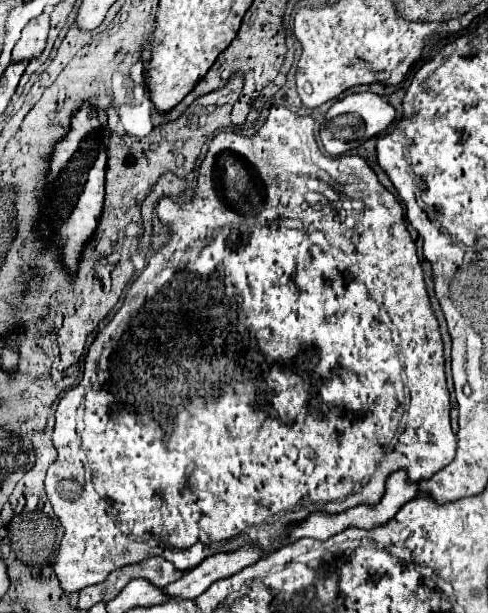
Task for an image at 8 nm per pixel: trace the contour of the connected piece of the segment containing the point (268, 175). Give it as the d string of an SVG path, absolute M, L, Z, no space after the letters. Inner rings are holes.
M271 106L269 116L259 126L257 134L243 136L239 130L225 130L217 134L199 166L199 182L193 202L177 206L163 198L157 214L161 222L171 226L173 234L169 242L149 258L147 268L131 284L121 310L103 330L99 330L85 358L85 378L54 405L57 420L53 444L59 458L47 472L45 490L61 526L65 528L59 554L55 558L55 574L67 594L103 582L109 572L151 556L163 556L179 570L195 568L201 560L215 554L213 542L209 544L209 540L229 540L239 536L245 528L263 524L269 516L281 518L285 524L301 522L311 512L317 512L317 504L313 502L341 500L329 502L329 514L343 512L357 504L377 504L385 492L385 480L391 472L405 468L409 478L419 482L445 468L455 456L457 436L453 434L449 422L451 406L443 370L443 342L437 318L431 312L429 296L425 292L423 270L417 260L415 244L407 232L401 204L377 180L375 172L361 156L345 154L333 158L323 154L315 140L315 120L311 116L297 116L285 106ZM257 216L267 220L267 224L259 226L255 222ZM309 416L313 416L313 424L307 424Z

